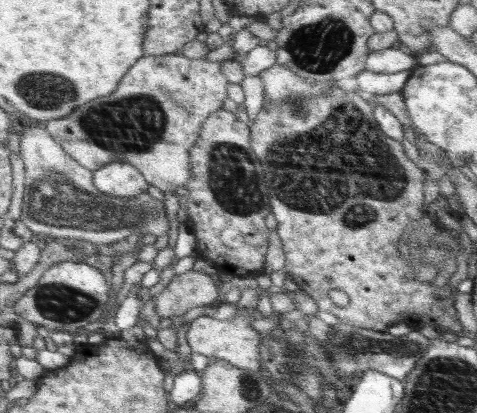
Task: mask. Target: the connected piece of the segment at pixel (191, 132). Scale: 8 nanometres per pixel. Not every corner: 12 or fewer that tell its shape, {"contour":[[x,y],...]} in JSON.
{"contour":[[142,56],[46,130],[81,167],[184,188],[220,62]]}

